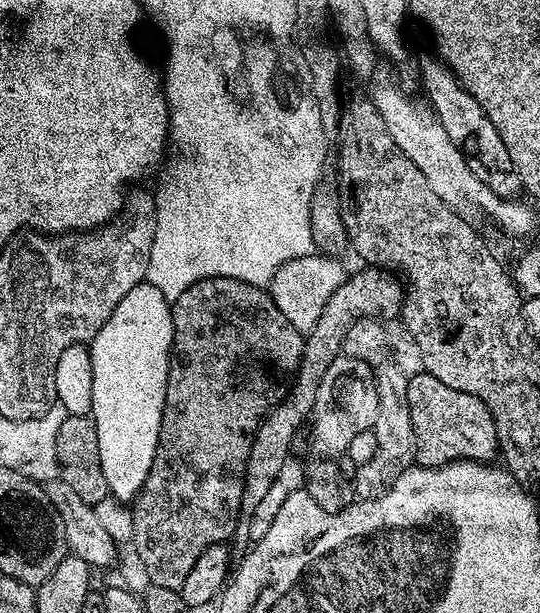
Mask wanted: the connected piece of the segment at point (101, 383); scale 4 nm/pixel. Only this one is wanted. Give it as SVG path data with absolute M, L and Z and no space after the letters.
M148 280L139 283L131 288L131 292L127 292L127 296L123 296L123 300L119 300L119 304L115 304L115 312L111 312L107 324L99 328L87 349L91 364L91 417L99 436L99 464L103 464L103 476L107 478L110 495L129 504L136 499L147 480L147 472L151 468L159 440L167 392L169 354L173 350L171 303Z

